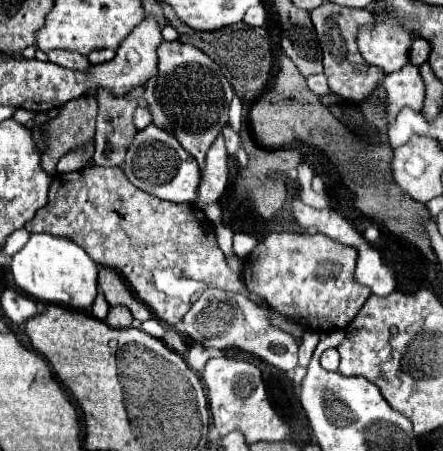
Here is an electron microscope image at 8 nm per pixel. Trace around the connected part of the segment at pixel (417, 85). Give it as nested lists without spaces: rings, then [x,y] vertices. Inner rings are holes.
[[[405,64],[401,70],[391,72],[383,80],[383,88],[387,92],[387,120],[391,122],[395,114],[403,108],[423,108],[423,98],[425,98],[425,86],[419,74],[419,68],[413,64]]]

